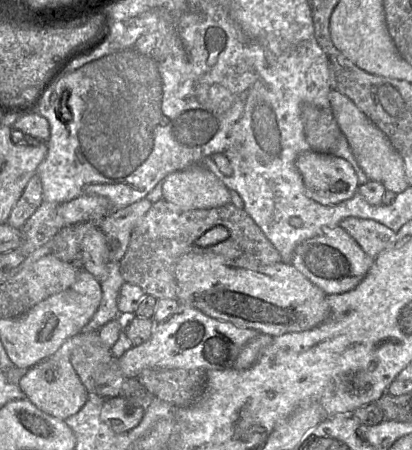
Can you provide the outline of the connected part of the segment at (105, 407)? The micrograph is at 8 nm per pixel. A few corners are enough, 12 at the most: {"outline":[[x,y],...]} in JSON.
{"outline":[[125,397],[102,401],[101,420],[115,433],[139,425],[144,409]]}

